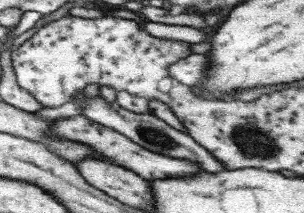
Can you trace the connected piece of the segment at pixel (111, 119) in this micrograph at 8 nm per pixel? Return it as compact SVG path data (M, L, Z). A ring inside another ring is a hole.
M83 90L80 91L80 93L76 93L71 101L78 102L78 104L82 106L80 115L86 116L88 120L98 122L98 124L106 126L106 128L112 128L112 130L120 132L122 136L130 138L132 142L136 142L138 146L142 146L142 148L146 148L146 150L168 157L172 156L172 158L175 159L186 158L186 160L192 160L192 162L202 166L204 170L208 170L208 172L224 170L224 166L222 166L218 160L214 160L214 156L212 156L212 154L203 146L200 146L188 132L183 132L171 127L152 112L132 112L120 107L116 101L114 101L114 103L106 103L104 97L101 97L100 95L97 95L94 98L86 98L84 97Z

